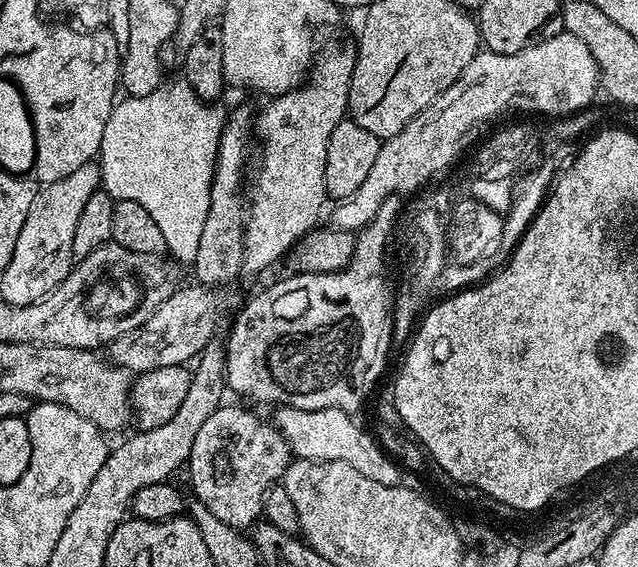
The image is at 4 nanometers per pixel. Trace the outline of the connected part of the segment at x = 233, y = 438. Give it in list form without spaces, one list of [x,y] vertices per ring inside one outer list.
[[[239,405],[219,406],[193,439],[189,462],[194,500],[205,503],[221,523],[240,531],[252,528],[263,517],[263,504],[272,485],[280,484],[293,454],[287,440],[270,420],[262,421],[255,413]]]

